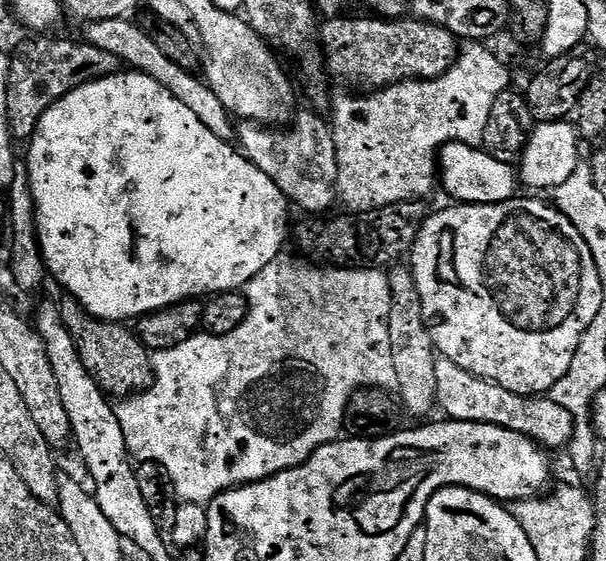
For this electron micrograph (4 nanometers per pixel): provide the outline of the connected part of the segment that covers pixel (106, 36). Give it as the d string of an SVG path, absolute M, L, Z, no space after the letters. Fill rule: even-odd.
M110 18L88 22L82 30L82 41L93 44L93 48L101 48L101 52L109 52L110 55L117 56L124 67L146 74L150 81L161 84L163 89L173 95L178 102L185 104L185 108L189 108L189 112L206 130L211 130L212 133L220 136L226 135L229 118L215 93L198 77L195 79L185 67L178 66L157 43L151 42L150 36L141 27L134 26L127 18Z

